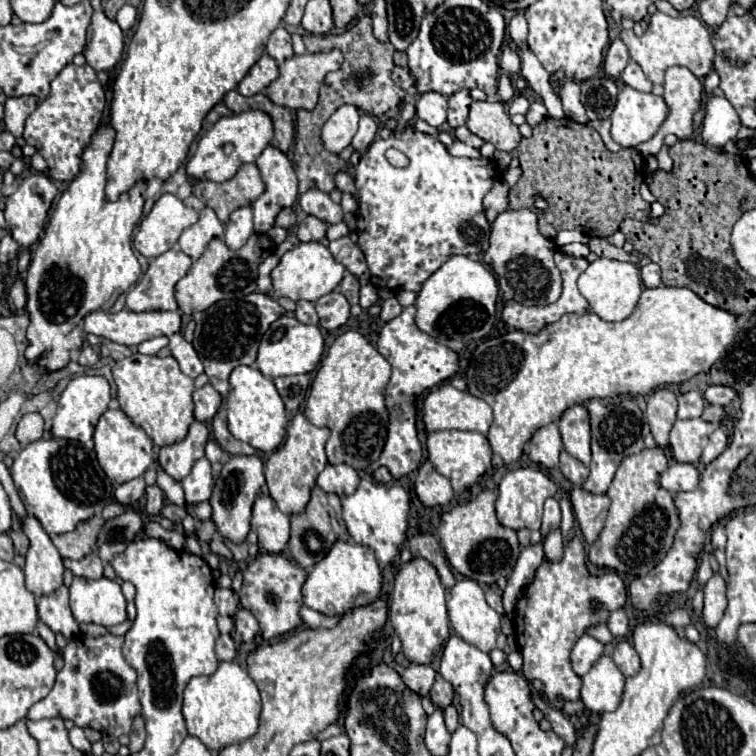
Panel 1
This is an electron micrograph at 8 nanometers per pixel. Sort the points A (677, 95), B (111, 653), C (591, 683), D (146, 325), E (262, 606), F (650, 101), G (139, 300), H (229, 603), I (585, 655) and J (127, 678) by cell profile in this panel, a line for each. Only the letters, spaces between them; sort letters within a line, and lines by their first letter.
A
B J
C
D
E
F
G
H
I

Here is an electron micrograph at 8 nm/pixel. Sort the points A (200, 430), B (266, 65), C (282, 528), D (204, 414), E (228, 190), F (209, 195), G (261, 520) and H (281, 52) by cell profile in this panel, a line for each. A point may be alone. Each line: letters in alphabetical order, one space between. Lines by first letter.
A
B
C G
D
E F
H

